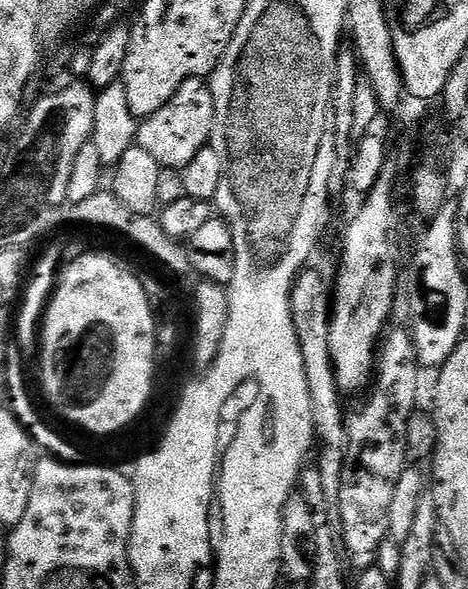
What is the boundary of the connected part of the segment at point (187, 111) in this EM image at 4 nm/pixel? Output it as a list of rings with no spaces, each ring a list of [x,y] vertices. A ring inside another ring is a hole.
[[[199,76],[187,78],[185,84],[177,88],[169,104],[138,123],[137,144],[145,148],[145,152],[149,152],[149,156],[153,156],[153,160],[157,160],[160,166],[182,171],[189,160],[193,160],[193,156],[197,156],[197,152],[210,143],[214,119],[210,85]]]

